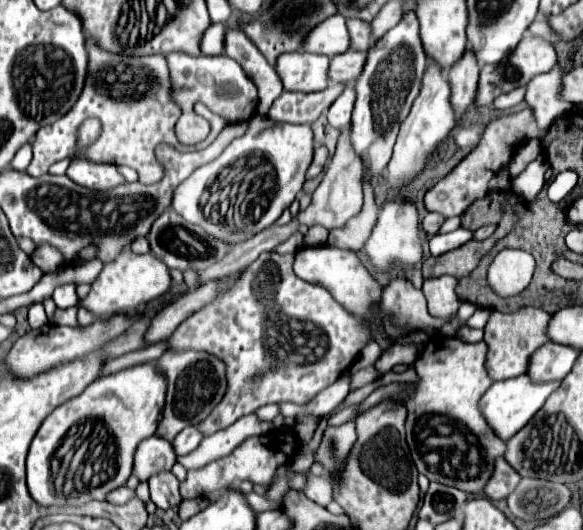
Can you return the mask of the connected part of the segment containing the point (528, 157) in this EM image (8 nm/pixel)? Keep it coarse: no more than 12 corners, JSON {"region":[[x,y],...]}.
{"region":[[530,140],[510,162],[512,178],[520,174],[542,148]]}

